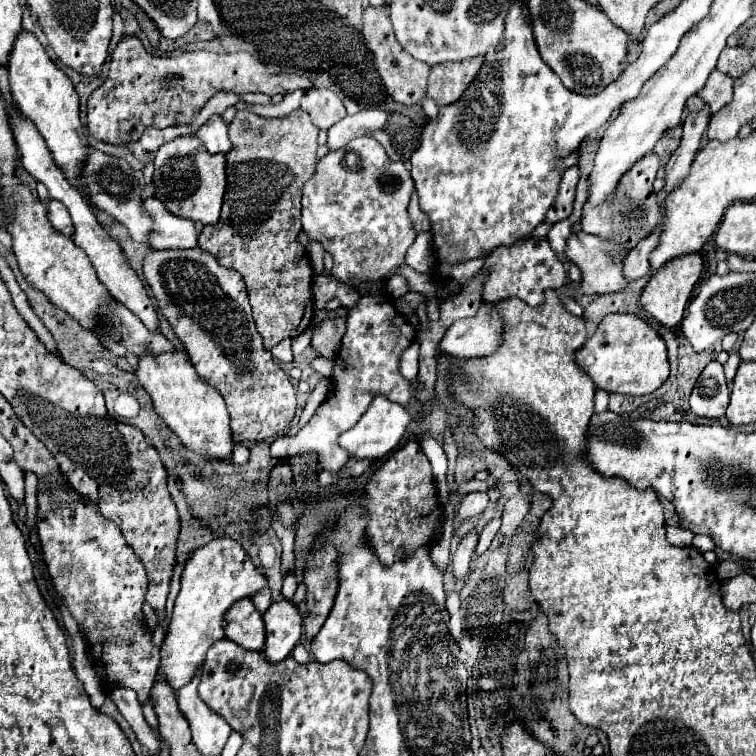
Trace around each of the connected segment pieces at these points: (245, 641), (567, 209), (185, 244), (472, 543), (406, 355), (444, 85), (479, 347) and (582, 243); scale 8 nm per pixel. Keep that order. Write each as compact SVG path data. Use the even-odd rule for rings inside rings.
M244 597L236 601L224 615L226 619L226 639L240 643L244 649L262 651L264 645L264 623L262 613L256 611L254 603Z
M574 165L574 167L570 167L570 169L566 169L566 173L562 175L562 183L560 183L560 189L558 189L558 195L556 195L556 199L554 199L554 203L552 203L552 207L550 207L550 211L552 209L558 209L558 211L552 211L554 215L554 219L548 219L548 215L550 215L550 211L546 213L546 223L558 223L558 221L562 221L562 219L568 219L568 215L572 215L572 205L574 205L574 195L576 195L576 185L578 185L578 177L580 177L580 173L578 173L578 167ZM556 201L558 203L562 203L562 207L556 207Z
M146 199L144 203L156 223L154 233L150 235L152 249L190 249L198 245L198 229L194 221L172 215L158 199Z
M470 529L462 537L462 541L460 541L460 545L458 545L456 553L454 553L454 561L452 561L452 569L454 569L454 575L458 579L464 579L468 575L470 557L472 557L472 553L476 549L476 543L478 543L478 533L476 533L476 529Z
M414 341L404 353L402 353L402 357L400 357L400 375L402 377L406 377L408 381L414 381L416 379L416 375L418 375L418 351L420 351L420 347L418 347L418 341Z
M484 55L466 59L462 63L442 63L430 69L426 97L434 99L438 107L456 103L468 85L476 79L480 67L484 63Z
M482 303L476 317L458 319L440 341L440 353L454 359L486 357L498 349L502 335L502 321L490 313L490 303Z
M570 233L564 255L582 271L582 291L586 295L602 295L622 291L630 285L622 275L622 263L614 263L608 247L594 235Z

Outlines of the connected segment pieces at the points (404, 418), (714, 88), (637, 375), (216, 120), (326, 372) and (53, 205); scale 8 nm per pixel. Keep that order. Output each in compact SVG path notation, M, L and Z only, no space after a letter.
M376 395L376 399L372 399L368 411L360 417L360 421L352 429L348 429L340 435L338 443L342 449L346 449L350 453L350 457L374 461L374 459L386 457L390 451L394 451L398 447L410 421L412 421L410 413L400 403L394 403L382 395Z
M716 69L712 71L706 85L698 93L698 97L708 103L710 113L720 111L728 103L728 99L732 99L732 83L734 81L728 75L724 75L724 73L716 71Z
M606 315L596 333L576 353L576 361L600 389L620 395L654 393L670 375L664 339L650 323L636 315Z
M214 115L208 123L204 123L204 127L200 127L196 137L204 143L204 147L206 147L206 151L210 155L214 155L214 153L228 153L230 151L228 125L222 121L222 117Z
M317 357L311 362L311 367L325 377L331 377L333 371L333 360Z
M50 201L48 203L48 219L52 223L52 227L62 233L62 235L72 235L74 233L74 227L72 227L72 221L70 221L70 215L68 215L68 209L60 203L60 201Z

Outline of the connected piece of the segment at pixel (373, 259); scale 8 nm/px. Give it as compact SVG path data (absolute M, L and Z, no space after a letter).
M356 137L340 151L328 153L318 161L316 173L304 185L302 195L302 229L312 241L322 243L324 251L334 257L332 275L348 287L358 287L364 281L380 281L396 275L398 267L406 265L404 257L408 247L416 239L414 225L408 217L408 203L414 191L414 183L408 167L402 161L392 161L384 147L368 137Z

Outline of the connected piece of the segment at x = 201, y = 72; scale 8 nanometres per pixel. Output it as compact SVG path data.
M126 37L118 43L112 55L110 73L106 83L96 89L88 99L88 131L104 143L128 145L140 139L148 127L170 127L190 123L192 117L204 107L204 103L220 93L266 93L286 95L294 89L310 89L304 93L300 109L306 111L318 129L330 129L334 123L346 117L342 97L330 89L312 89L314 85L298 75L282 73L268 75L264 65L250 53L218 55L210 51L182 53L178 57L152 57L142 47L138 37Z

